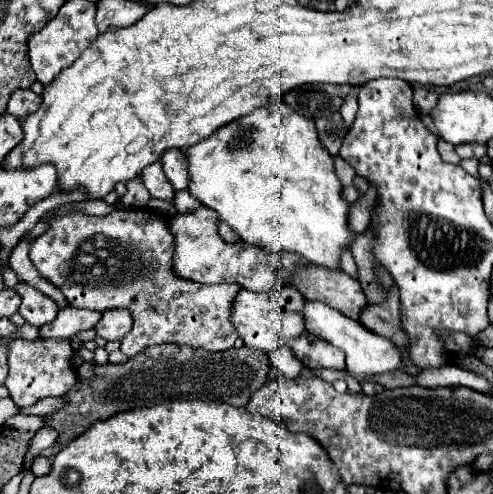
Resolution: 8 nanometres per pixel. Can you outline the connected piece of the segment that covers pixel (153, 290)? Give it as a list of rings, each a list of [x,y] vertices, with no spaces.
[[[114,210],[106,216],[90,216],[84,212],[68,212],[52,216],[48,230],[32,240],[30,260],[38,272],[58,286],[70,306],[90,310],[128,308],[134,316],[134,328],[122,338],[120,350],[130,358],[142,348],[156,344],[186,344],[194,348],[206,348],[210,352],[222,352],[234,346],[238,338],[236,328],[230,322],[230,308],[238,294],[238,284],[212,284],[200,286],[190,280],[178,280],[170,276],[170,260],[174,254],[174,240],[166,228],[166,218],[152,210]]]

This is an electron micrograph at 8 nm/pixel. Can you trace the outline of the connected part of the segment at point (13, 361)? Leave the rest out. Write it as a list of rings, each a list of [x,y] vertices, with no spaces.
[[[12,340],[8,344],[8,375],[5,387],[18,406],[32,406],[42,398],[56,398],[66,394],[76,384],[76,374],[70,364],[70,340]]]

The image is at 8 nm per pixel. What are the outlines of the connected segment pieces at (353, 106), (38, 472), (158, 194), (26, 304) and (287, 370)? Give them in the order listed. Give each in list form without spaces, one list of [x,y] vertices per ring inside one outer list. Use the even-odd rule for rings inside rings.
[[[356,90],[350,92],[350,96],[344,100],[342,108],[340,108],[340,114],[342,114],[342,120],[346,124],[346,128],[352,126],[354,118],[356,118],[356,110],[358,110],[358,102],[356,102]]]
[[[34,458],[34,464],[32,464],[32,474],[34,476],[48,476],[52,472],[52,460],[48,458]]]
[[[154,162],[150,166],[146,166],[142,170],[142,180],[144,180],[144,186],[148,188],[150,196],[152,198],[160,198],[160,200],[172,200],[174,198],[174,188],[172,184],[166,180],[166,174],[162,170],[162,164]]]
[[[20,284],[16,290],[22,296],[20,314],[28,324],[40,328],[40,326],[48,324],[50,320],[54,320],[54,316],[58,314],[58,306],[52,298],[44,296],[42,292],[38,292],[36,288],[32,288],[28,284]]]
[[[287,346],[280,347],[277,351],[269,352],[270,360],[280,372],[280,380],[292,379],[299,376],[304,364],[298,360],[292,350]]]

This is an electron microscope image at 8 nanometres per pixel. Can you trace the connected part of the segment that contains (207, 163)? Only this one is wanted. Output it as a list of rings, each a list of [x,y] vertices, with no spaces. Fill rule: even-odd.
[[[270,100],[268,106],[256,108],[250,116],[222,126],[210,138],[186,148],[184,156],[188,160],[190,194],[216,210],[244,242],[270,252],[298,252],[316,266],[338,268],[340,252],[352,238],[346,222],[348,202],[340,196],[342,186],[334,172],[334,158],[320,144],[312,120],[298,116],[282,100]]]

